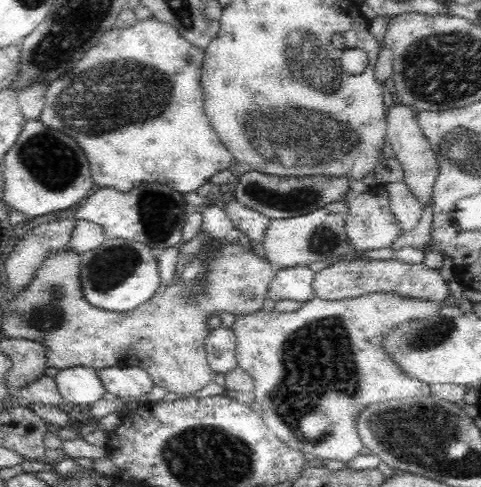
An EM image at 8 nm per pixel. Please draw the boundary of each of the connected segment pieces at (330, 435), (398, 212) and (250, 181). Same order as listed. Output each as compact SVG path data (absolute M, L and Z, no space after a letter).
M390 292L333 301L324 301L315 296L296 312L262 309L254 314L235 316L231 329L237 340L237 361L254 379L256 407L265 425L293 450L310 453L323 460L347 463L364 453L364 443L356 431L356 416L368 404L420 398L429 394L428 383L406 377L394 359L384 351L384 334L409 321L438 317L441 307L441 303L436 301Z
M403 181L384 184L383 186L389 194L390 209L396 216L401 233L404 234L414 230L420 223L422 216L423 207L421 203L418 202Z
M248 171L240 175L236 186L236 199L243 206L264 214L268 219L279 220L312 214L332 202L340 202L350 192L350 179L346 176L276 176L259 171Z

